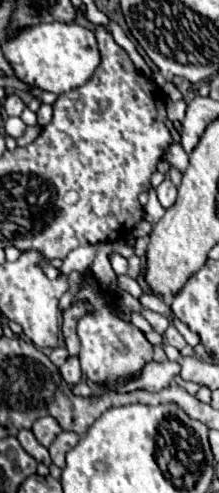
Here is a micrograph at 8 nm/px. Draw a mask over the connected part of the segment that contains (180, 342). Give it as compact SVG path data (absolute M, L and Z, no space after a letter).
M170 324L170 326L168 326L168 330L164 332L164 338L168 340L168 344L172 344L172 346L174 346L174 348L178 348L178 350L186 346L186 340L184 340L184 338L182 338L182 334L174 328L174 324Z

